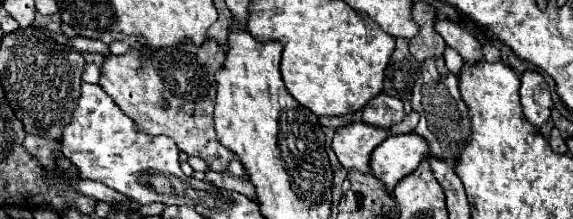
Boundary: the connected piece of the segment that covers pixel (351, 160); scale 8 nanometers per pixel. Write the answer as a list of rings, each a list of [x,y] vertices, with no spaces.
[[[352,122],[336,130],[334,140],[332,140],[332,150],[336,152],[340,164],[346,170],[356,168],[360,172],[370,172],[368,170],[370,152],[384,138],[388,138],[386,130],[368,126],[366,122]]]

